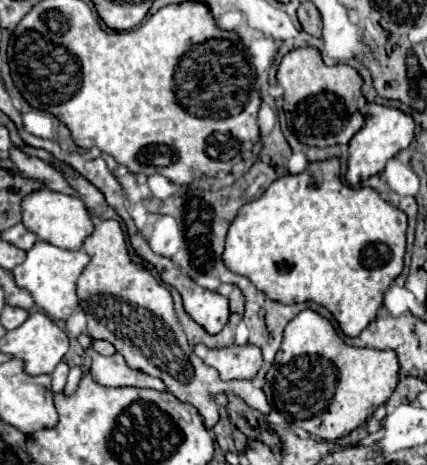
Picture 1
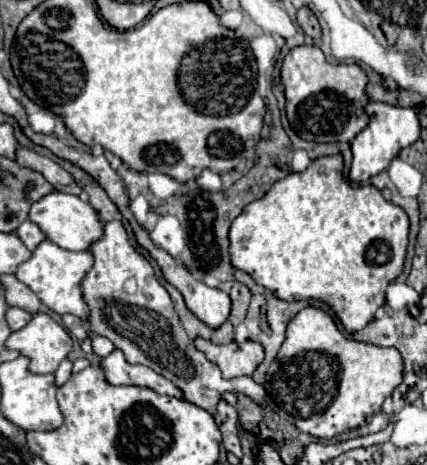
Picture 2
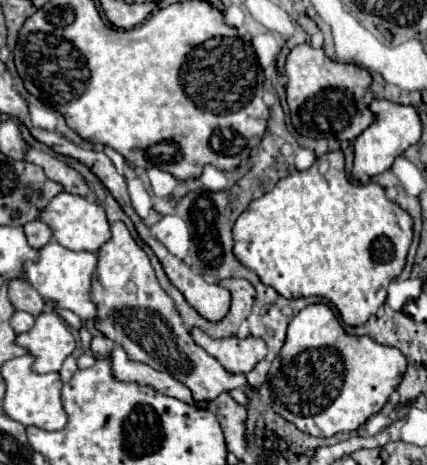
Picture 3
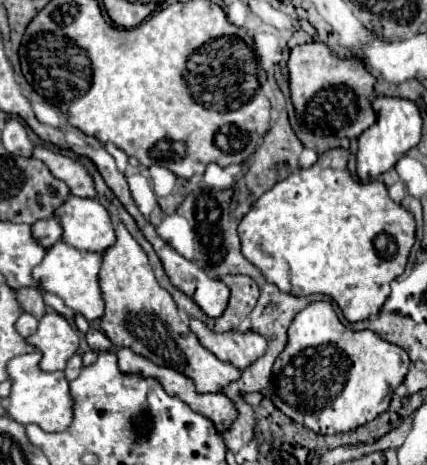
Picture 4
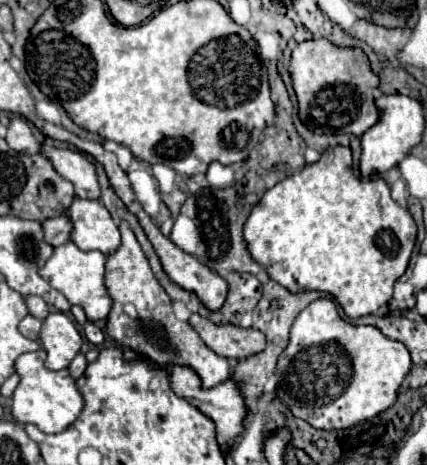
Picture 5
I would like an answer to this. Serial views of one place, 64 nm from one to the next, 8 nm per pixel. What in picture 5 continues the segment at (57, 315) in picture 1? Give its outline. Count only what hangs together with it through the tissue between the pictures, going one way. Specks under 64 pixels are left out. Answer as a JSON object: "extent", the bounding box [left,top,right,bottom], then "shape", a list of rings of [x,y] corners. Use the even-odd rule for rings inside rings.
{"extent":[40,242,112,322],"shape":[[[66,242],[58,246],[52,258],[40,268],[40,276],[46,278],[52,288],[60,290],[70,304],[82,306],[88,320],[98,322],[98,320],[106,320],[108,312],[112,310],[112,298],[108,296],[108,288],[104,284],[104,264],[106,264],[106,256],[102,252],[96,250],[82,252],[80,248],[76,248],[76,244]]]}

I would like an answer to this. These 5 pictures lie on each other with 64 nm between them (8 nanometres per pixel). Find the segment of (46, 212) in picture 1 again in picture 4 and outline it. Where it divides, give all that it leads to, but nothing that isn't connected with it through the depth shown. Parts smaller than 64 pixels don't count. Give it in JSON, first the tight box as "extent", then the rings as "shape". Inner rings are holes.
{"extent":[56,196,116,254],"shape":[[[70,196],[56,210],[56,216],[64,228],[62,240],[78,250],[102,254],[116,242],[114,224],[98,200]]]}

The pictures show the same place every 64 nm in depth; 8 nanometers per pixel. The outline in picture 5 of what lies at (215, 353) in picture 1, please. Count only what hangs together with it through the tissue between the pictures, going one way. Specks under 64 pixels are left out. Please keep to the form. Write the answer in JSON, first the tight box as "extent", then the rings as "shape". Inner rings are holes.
{"extent":[188,314,266,360],"shape":[[[192,314],[188,322],[218,356],[232,356],[242,360],[262,352],[266,346],[266,336],[256,328],[242,328],[234,324],[218,326],[196,314]]]}

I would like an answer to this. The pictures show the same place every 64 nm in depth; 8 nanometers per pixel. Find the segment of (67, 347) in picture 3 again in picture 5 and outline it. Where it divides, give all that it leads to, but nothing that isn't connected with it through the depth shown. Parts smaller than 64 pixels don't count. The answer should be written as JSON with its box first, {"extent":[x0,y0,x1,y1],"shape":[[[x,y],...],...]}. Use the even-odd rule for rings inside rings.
{"extent":[40,312,82,370],"shape":[[[64,312],[50,314],[40,332],[42,348],[48,352],[46,368],[50,370],[64,370],[72,362],[72,358],[82,348],[82,336],[72,318]]]}

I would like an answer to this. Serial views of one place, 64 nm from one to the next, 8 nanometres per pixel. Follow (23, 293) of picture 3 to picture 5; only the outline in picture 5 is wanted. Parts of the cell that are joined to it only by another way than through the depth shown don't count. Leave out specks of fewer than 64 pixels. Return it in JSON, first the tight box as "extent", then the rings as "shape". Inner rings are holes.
{"extent":[26,296,50,320],"shape":[[[26,296],[26,304],[28,304],[30,314],[36,316],[36,318],[40,318],[40,320],[44,320],[50,314],[48,304],[40,296]]]}

